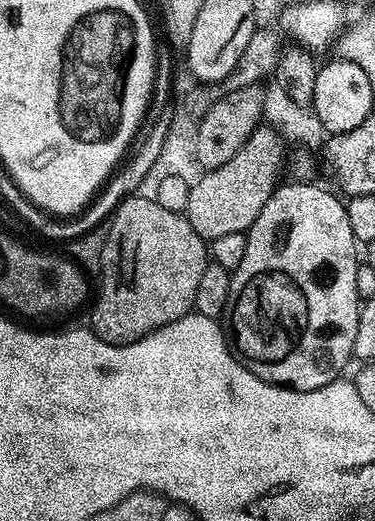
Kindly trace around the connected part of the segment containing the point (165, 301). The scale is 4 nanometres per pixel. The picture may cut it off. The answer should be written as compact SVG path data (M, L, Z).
M152 196L138 197L125 198L109 215L110 231L104 244L100 271L102 287L94 302L92 329L99 338L114 346L126 346L191 313L196 300L196 287L200 285L200 276L204 276L204 268L208 264L207 239L199 236L196 228L188 224L185 213L168 212L168 208L156 204Z

